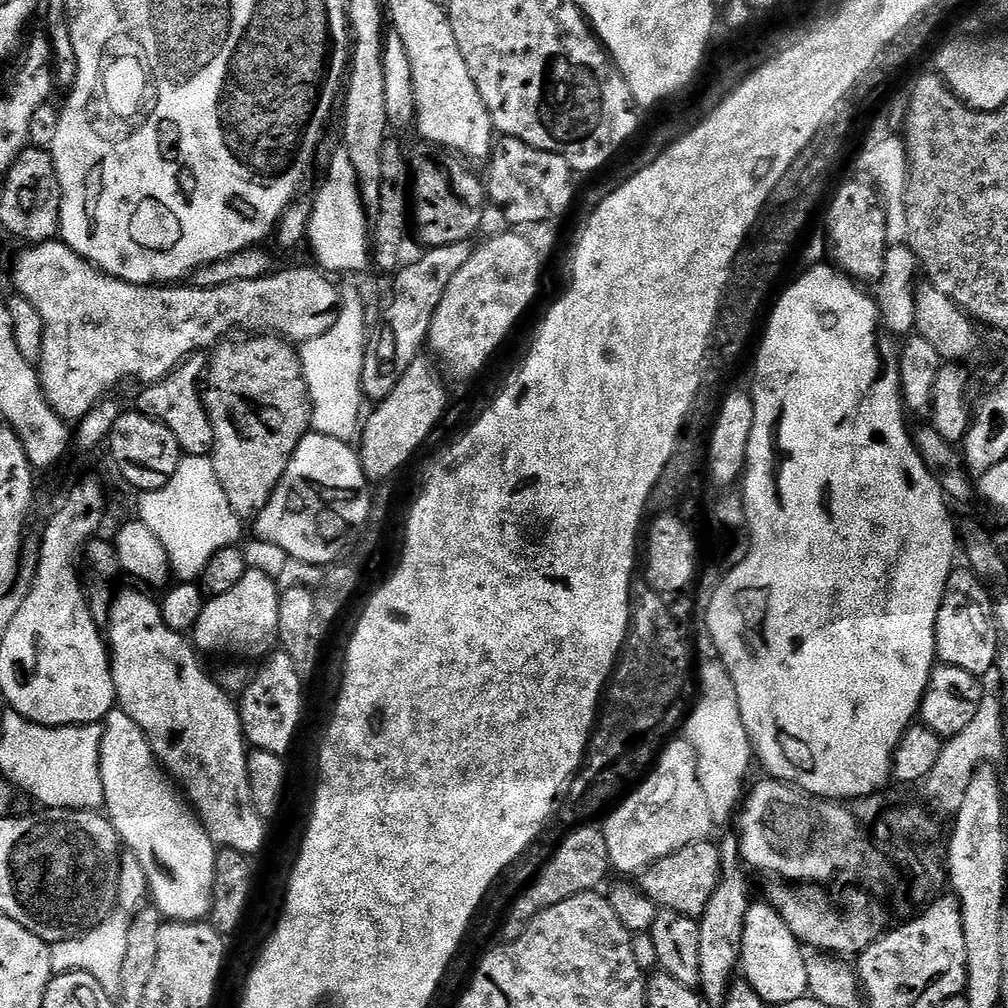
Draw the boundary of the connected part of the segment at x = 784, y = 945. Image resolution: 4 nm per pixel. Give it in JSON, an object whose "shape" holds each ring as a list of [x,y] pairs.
{"shape":[[[761,900],[749,905],[743,924],[739,967],[743,979],[769,1006],[792,1002],[795,998],[807,995],[807,957],[802,951],[800,941],[794,938],[786,922],[771,904]]]}

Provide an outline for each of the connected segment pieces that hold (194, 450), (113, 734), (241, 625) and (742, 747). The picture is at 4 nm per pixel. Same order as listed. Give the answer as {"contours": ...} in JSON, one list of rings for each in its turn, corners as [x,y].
{"contours":[[[[195,352],[157,384],[141,387],[140,397],[134,404],[135,411],[168,427],[170,434],[178,438],[184,456],[208,456],[214,446],[214,426],[210,422],[207,410],[204,409],[201,389],[196,389],[196,383],[199,380],[201,383],[202,377],[207,373],[208,361],[209,357],[204,352]]],[[[113,710],[102,727],[100,773],[104,808],[123,847],[133,852],[146,870],[151,903],[165,921],[182,924],[203,921],[212,911],[216,891],[217,845],[174,787],[134,718]]],[[[254,566],[249,567],[240,582],[235,583],[225,593],[212,596],[205,603],[202,614],[198,614],[198,622],[192,627],[191,643],[201,653],[267,657],[280,634],[278,630],[280,593],[281,589],[276,588],[275,582],[266,573],[259,572]]],[[[712,658],[709,664],[704,664],[701,668],[699,665],[698,688],[699,684],[700,697],[697,700],[695,697],[694,707],[686,716],[686,738],[696,751],[698,782],[702,782],[702,794],[706,794],[706,803],[710,805],[710,818],[720,825],[726,823],[731,816],[733,819],[741,805],[746,790],[743,788],[744,778],[748,774],[748,767],[754,764],[754,753],[746,734],[746,726],[742,726],[734,682],[719,659]]]]}

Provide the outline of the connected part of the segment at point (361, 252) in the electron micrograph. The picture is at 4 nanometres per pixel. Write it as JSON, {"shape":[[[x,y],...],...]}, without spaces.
{"shape":[[[337,150],[333,154],[328,164],[328,177],[311,205],[312,217],[308,219],[306,244],[316,255],[315,263],[328,274],[360,272],[370,264],[370,220],[360,201],[360,183],[348,152]]]}

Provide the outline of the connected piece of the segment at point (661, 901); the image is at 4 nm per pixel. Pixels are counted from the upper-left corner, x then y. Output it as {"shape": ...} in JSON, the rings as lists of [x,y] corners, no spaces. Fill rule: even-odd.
{"shape":[[[711,839],[699,840],[690,846],[682,846],[674,854],[651,864],[642,873],[644,892],[657,909],[665,912],[677,912],[698,918],[704,913],[706,902],[710,902],[710,894],[714,894],[720,883],[720,850]]]}

